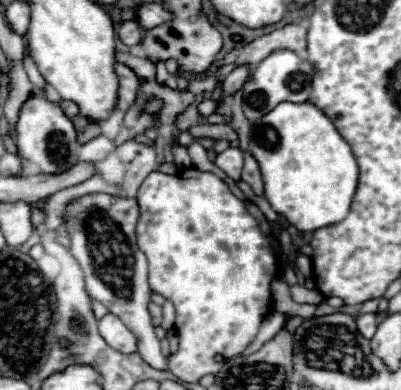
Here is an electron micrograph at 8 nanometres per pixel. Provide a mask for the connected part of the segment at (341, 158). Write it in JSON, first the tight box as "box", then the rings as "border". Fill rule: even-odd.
{"box":[249,102,357,232],"border":[[[283,102],[261,116],[253,126],[249,152],[259,164],[271,208],[297,230],[313,232],[347,216],[357,188],[357,162],[331,118],[315,104]]]}

